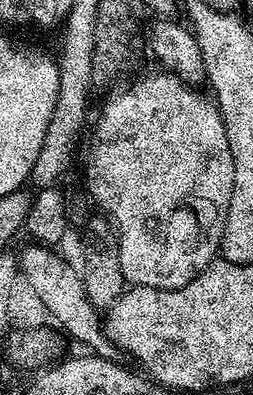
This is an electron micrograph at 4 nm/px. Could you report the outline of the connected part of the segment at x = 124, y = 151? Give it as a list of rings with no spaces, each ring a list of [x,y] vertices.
[[[155,70],[148,76],[132,82],[128,88],[115,92],[103,104],[103,113],[95,120],[95,129],[91,132],[91,141],[87,144],[87,161],[83,164],[83,176],[87,179],[87,192],[91,200],[100,208],[100,213],[109,215],[110,223],[118,235],[119,253],[121,254],[121,270],[125,274],[128,285],[157,288],[179,288],[185,286],[203,268],[209,266],[216,259],[223,242],[225,230],[225,218],[229,210],[229,198],[233,194],[233,154],[229,150],[229,138],[223,125],[223,119],[219,113],[219,105],[206,91],[198,87],[186,84],[181,78],[177,78],[172,72]]]

